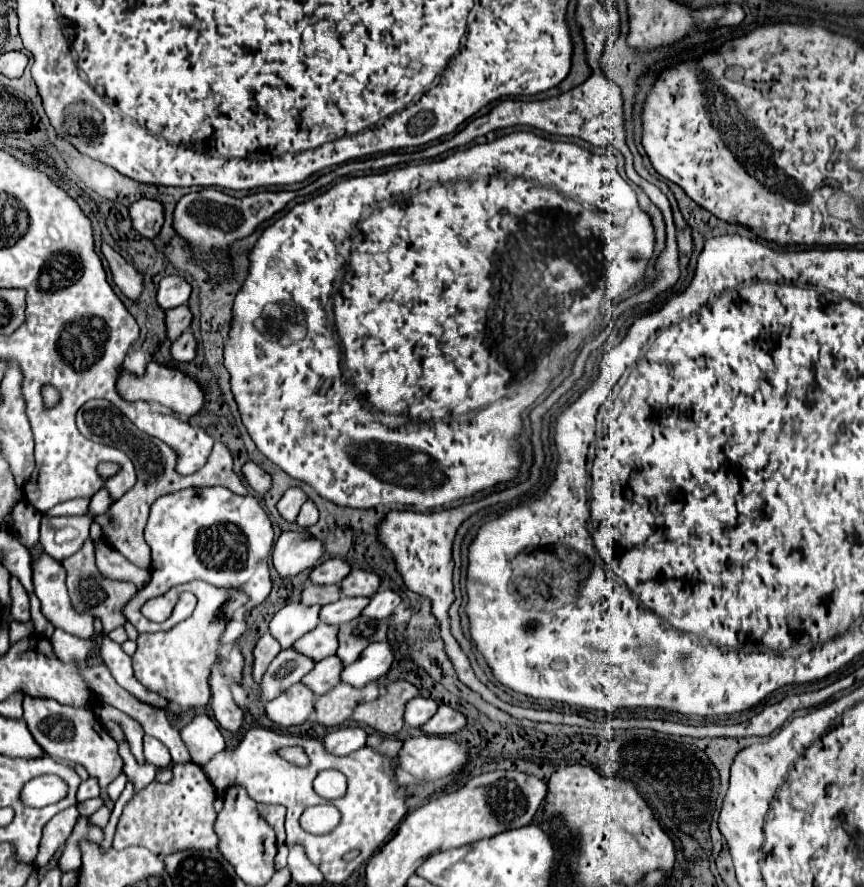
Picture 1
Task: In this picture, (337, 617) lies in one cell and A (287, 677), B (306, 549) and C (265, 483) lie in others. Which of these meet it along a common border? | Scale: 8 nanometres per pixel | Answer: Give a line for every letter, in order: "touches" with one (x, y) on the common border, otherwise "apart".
A: apart
B: apart
C: apart

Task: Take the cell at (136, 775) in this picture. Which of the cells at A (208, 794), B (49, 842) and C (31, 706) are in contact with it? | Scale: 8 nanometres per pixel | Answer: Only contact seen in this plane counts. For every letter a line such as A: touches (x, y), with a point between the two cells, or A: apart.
A: touches (145, 785)
B: apart
C: touches (121, 757)

